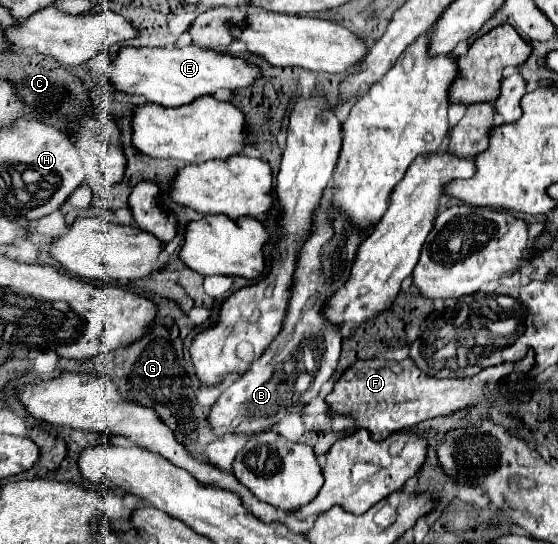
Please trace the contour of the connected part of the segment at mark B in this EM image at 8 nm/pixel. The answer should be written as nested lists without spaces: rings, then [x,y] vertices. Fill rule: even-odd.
[[[322,200],[312,216],[312,230],[306,238],[296,272],[290,288],[288,310],[282,322],[282,330],[276,340],[264,350],[264,354],[252,362],[252,366],[242,374],[234,384],[224,388],[220,398],[210,410],[212,428],[232,428],[232,432],[258,434],[264,428],[272,426],[288,412],[300,412],[302,406],[310,402],[312,396],[318,396],[324,382],[336,370],[342,346],[340,328],[326,318],[322,318],[322,308],[326,300],[340,290],[350,278],[350,270],[356,258],[356,250],[370,230],[356,228],[342,210],[330,206],[328,200]],[[300,376],[310,376],[308,388],[300,388]]]

